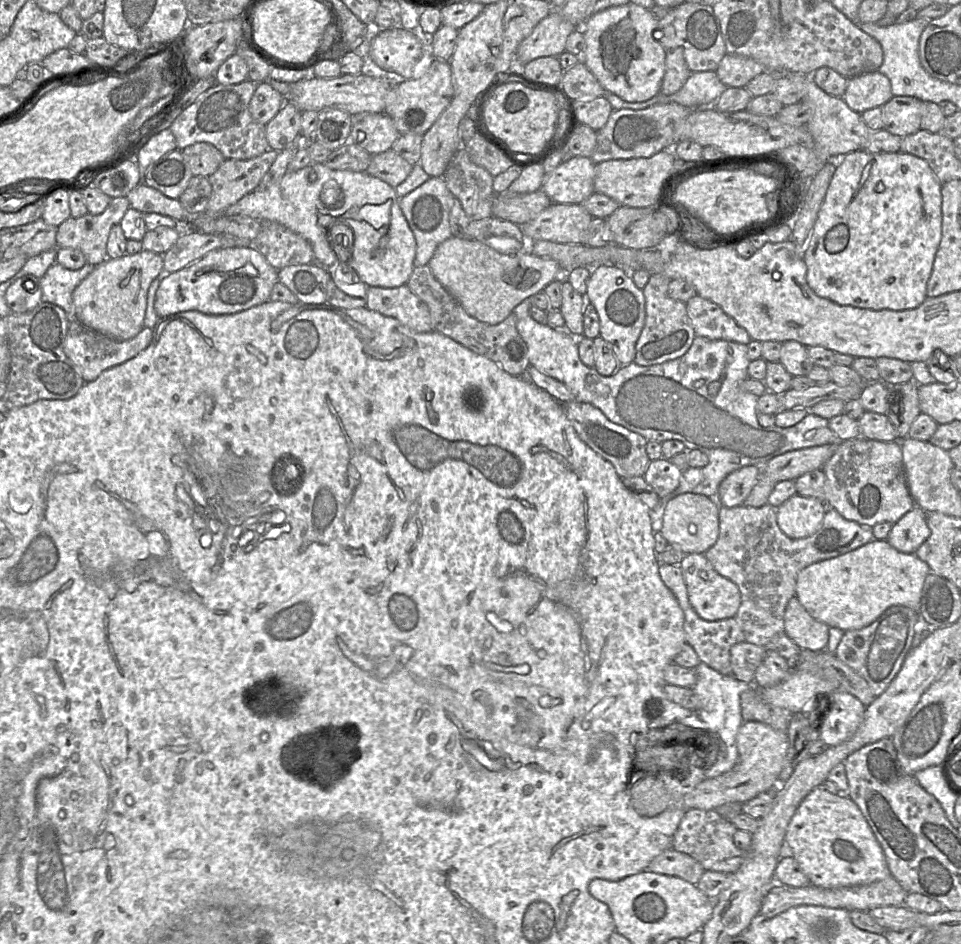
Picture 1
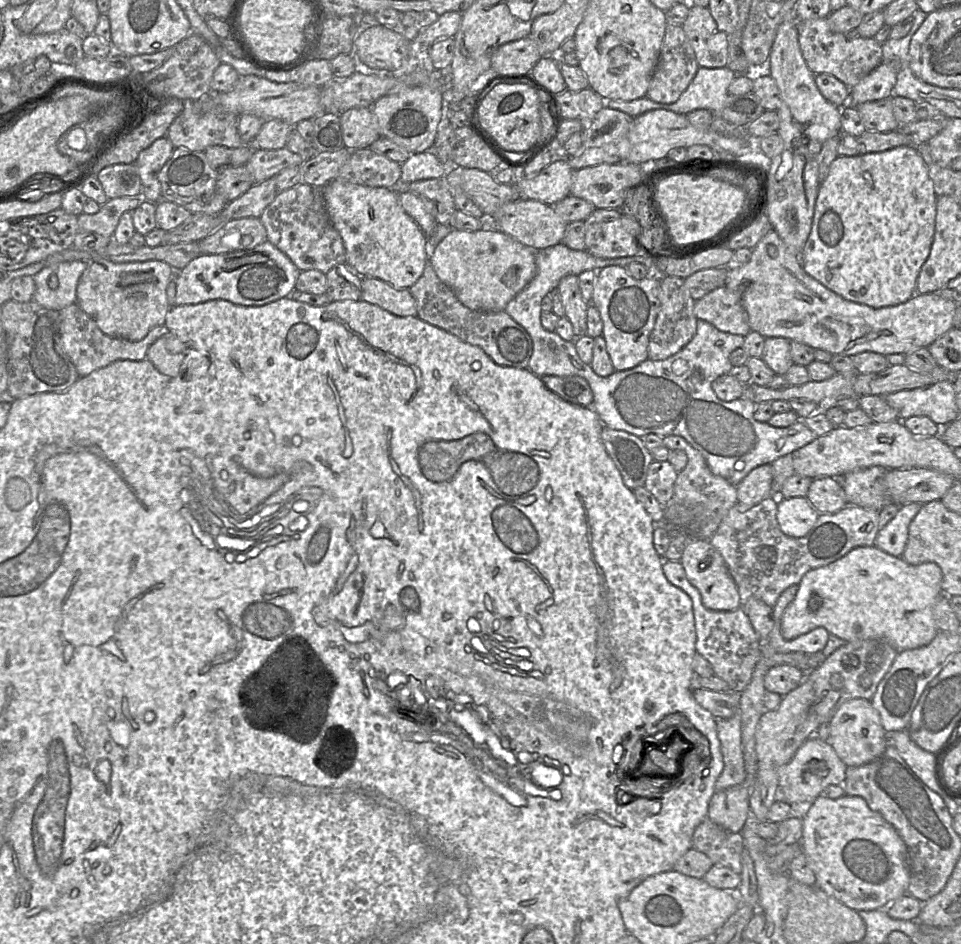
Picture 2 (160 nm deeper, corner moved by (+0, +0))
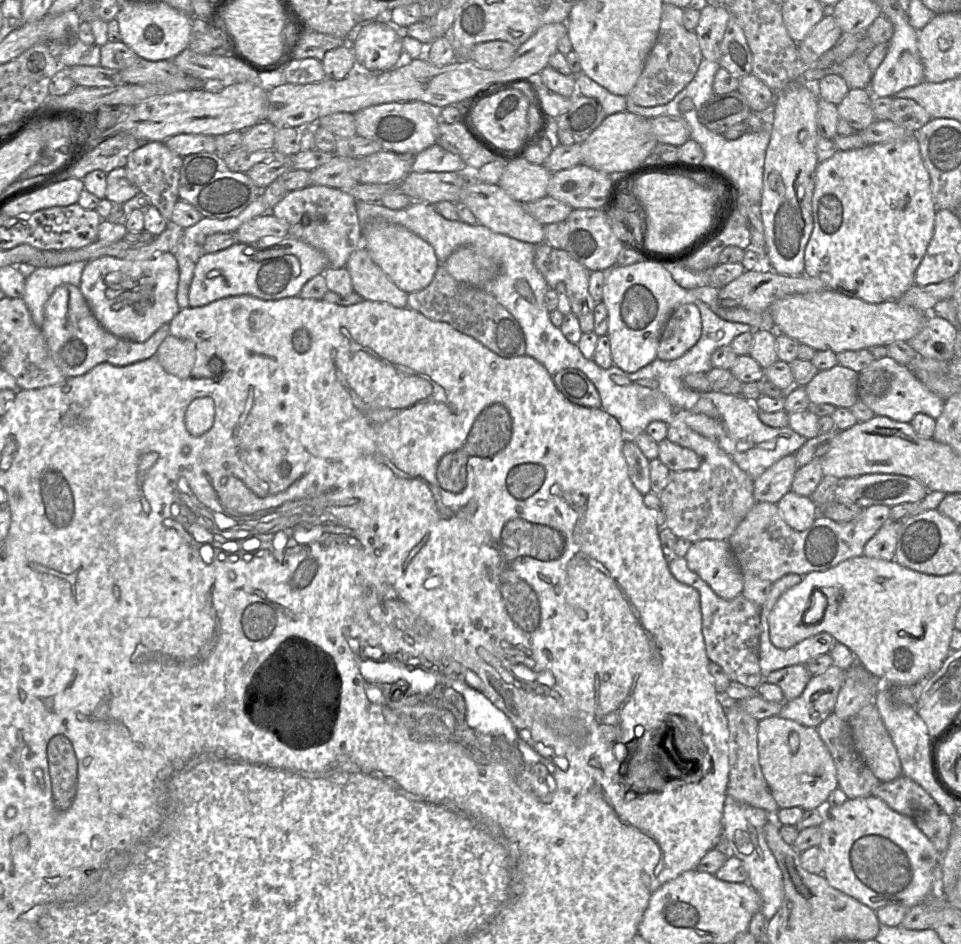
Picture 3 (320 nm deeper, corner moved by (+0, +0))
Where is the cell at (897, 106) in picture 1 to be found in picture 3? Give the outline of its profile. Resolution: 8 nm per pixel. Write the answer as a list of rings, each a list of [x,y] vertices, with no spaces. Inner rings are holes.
[[[850,89],[837,105],[839,118],[845,119],[855,131],[860,131],[875,121],[872,94],[868,89]]]

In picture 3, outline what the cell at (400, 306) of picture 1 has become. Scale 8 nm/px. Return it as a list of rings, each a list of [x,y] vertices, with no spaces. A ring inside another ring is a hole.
[[[360,246],[349,257],[345,268],[350,273],[353,289],[365,300],[386,302],[397,308],[408,307],[408,293],[399,289]]]

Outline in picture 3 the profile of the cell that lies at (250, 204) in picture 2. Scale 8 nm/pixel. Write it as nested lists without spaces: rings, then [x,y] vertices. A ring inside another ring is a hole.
[[[262,194],[239,215],[226,219],[202,218],[196,225],[185,228],[173,250],[178,267],[179,282],[177,288],[177,303],[180,310],[189,307],[189,289],[194,275],[194,269],[199,259],[204,255],[203,246],[207,237],[217,233],[235,233],[245,222],[268,212]]]

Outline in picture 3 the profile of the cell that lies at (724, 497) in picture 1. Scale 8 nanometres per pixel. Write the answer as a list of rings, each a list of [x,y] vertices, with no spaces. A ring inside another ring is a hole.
[[[794,454],[774,463],[754,480],[755,501],[777,504],[785,494],[791,491],[798,469]]]

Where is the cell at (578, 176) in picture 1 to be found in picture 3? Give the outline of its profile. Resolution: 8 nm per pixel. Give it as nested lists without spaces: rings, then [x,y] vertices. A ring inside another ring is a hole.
[[[525,158],[504,163],[498,185],[520,203],[529,203],[547,196],[552,173],[543,165],[532,164]]]

